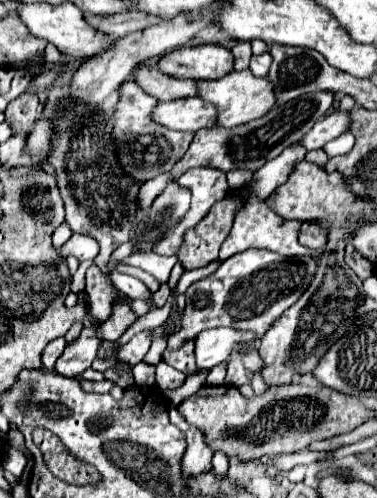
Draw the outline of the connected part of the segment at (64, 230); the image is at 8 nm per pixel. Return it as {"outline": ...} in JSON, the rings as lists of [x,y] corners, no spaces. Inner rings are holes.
{"outline":[[[66,222],[62,223],[52,235],[52,244],[55,248],[60,248],[71,236],[73,232]]]}

